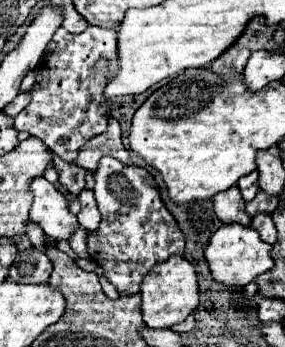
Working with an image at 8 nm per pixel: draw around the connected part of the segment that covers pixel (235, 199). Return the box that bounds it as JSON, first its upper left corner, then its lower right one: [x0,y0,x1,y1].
[213,186,251,226]

